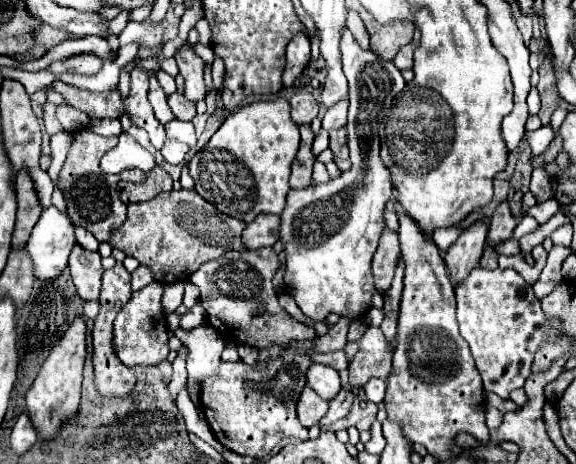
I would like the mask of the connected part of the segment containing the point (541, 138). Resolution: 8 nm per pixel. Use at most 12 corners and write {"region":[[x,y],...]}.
{"region":[[551,124],[529,132],[532,168],[535,156],[555,138]]}

